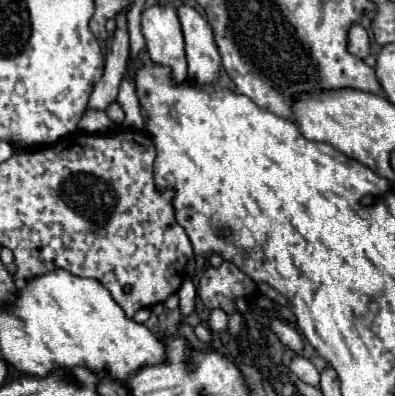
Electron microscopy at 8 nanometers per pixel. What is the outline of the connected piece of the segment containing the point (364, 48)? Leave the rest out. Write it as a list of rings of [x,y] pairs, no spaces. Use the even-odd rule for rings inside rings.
[[[352,24],[348,28],[348,52],[358,58],[366,58],[370,54],[368,32],[360,24]]]

